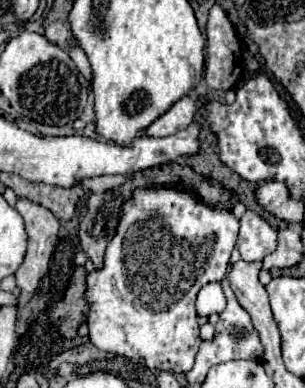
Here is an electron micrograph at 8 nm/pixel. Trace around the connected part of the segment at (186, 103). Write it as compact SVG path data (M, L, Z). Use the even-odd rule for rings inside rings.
M182 97L176 101L164 115L160 115L154 123L150 123L142 135L148 137L168 137L180 129L186 129L196 113L196 103L190 97Z

